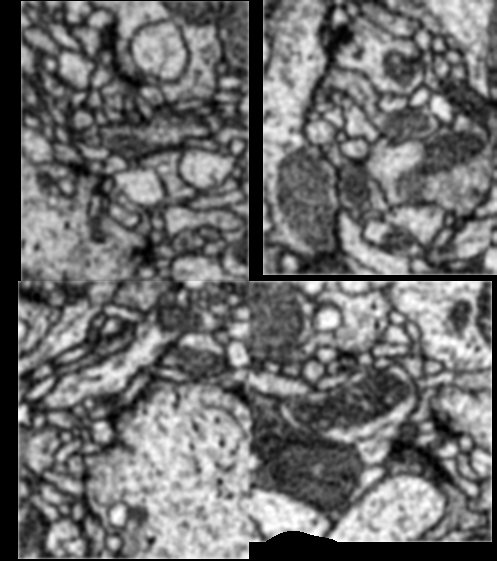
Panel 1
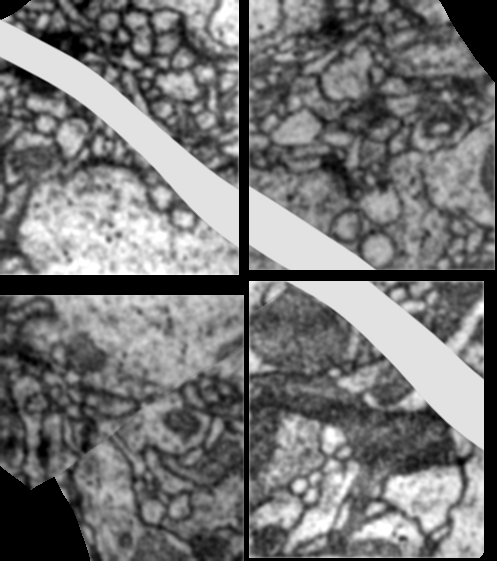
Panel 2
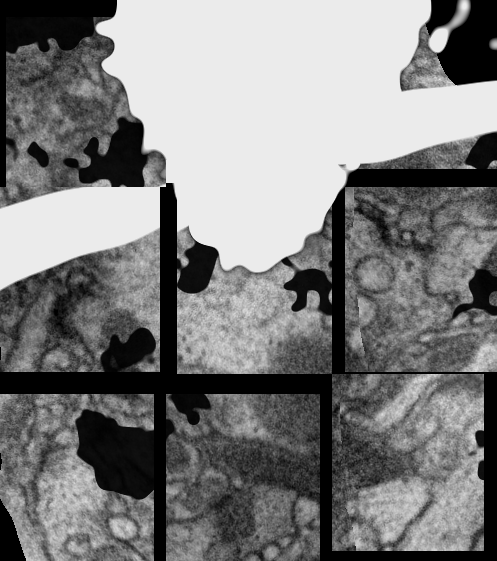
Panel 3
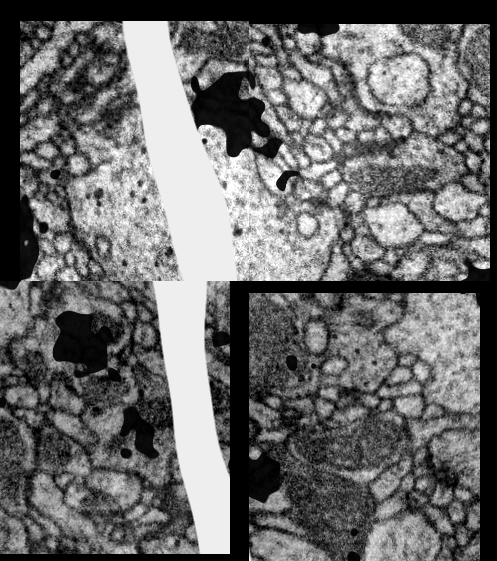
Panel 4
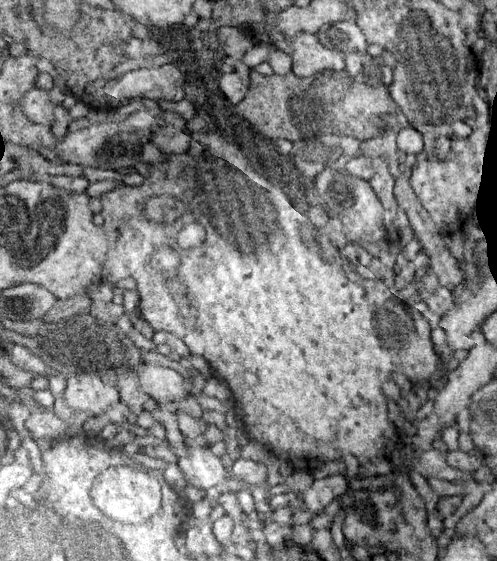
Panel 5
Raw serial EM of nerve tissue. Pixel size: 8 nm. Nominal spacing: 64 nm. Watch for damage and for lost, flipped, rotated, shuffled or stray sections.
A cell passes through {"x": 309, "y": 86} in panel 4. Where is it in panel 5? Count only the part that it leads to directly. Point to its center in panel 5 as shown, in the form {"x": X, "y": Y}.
{"x": 202, "y": 469}

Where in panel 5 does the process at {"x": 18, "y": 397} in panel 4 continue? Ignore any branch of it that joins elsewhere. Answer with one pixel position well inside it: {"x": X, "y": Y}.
{"x": 409, "y": 141}

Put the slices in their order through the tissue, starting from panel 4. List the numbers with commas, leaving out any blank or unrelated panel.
4, 1, 2, 3, 5

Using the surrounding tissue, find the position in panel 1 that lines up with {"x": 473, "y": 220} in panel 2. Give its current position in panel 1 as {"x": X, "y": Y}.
{"x": 419, "y": 338}

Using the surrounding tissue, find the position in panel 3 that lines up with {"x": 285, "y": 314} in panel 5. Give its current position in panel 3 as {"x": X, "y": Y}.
{"x": 242, "y": 304}

